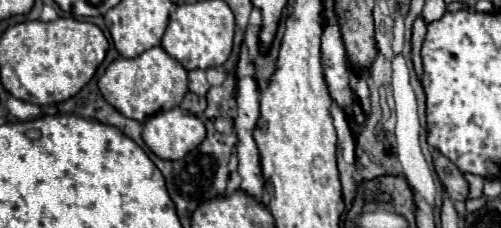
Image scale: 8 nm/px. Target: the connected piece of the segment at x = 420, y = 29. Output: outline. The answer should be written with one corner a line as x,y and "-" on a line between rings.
422,16
416,18
414,26
412,26
412,62
414,62
414,70
420,78
422,74
422,58
420,58
420,48
422,48
422,42
424,42
424,36
426,36
426,22

